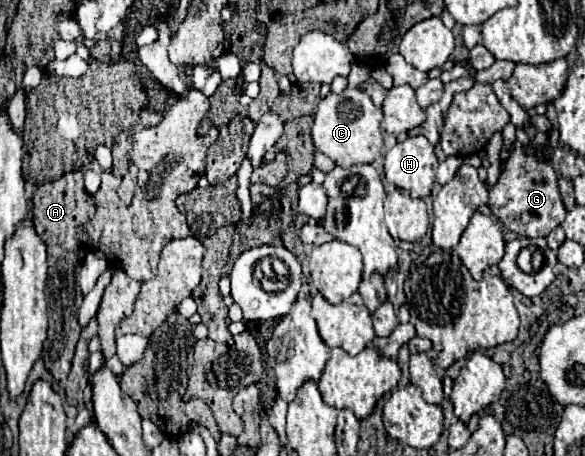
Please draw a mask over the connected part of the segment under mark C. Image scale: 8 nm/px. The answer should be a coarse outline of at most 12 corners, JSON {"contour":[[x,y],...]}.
{"contour":[[362,88],[314,114],[318,152],[342,168],[374,162],[384,114]]}

